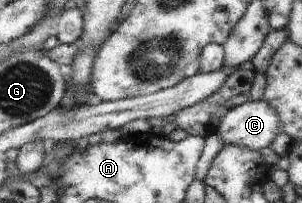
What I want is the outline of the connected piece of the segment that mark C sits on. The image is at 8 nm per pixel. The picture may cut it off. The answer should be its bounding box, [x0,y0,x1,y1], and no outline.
[216,100,281,150]

